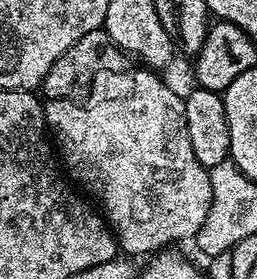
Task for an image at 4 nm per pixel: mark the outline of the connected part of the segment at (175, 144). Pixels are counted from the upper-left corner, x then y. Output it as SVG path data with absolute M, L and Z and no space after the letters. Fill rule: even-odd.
M140 71L144 72L133 74L128 89L121 96L108 96L97 104L76 104L80 102L75 99L48 100L44 104L44 123L54 137L67 175L95 201L116 238L119 251L132 258L143 252L154 254L167 249L175 245L172 244L175 240L191 241L206 222L212 201L209 169L194 158L194 150L186 134L181 93L176 93L166 81L159 80L155 71Z

